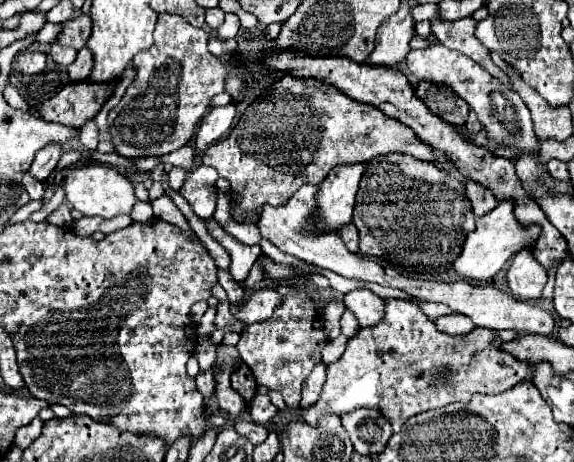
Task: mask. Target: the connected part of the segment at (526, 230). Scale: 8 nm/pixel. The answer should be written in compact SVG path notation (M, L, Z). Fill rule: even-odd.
M505 199L491 213L487 213L487 215L477 219L477 229L467 235L463 253L453 263L453 271L455 273L459 273L465 279L471 277L475 281L491 279L515 253L519 253L523 247L531 247L537 241L537 237L541 233L539 225L529 225L529 227L521 225L517 221L513 209L515 209L515 203Z

